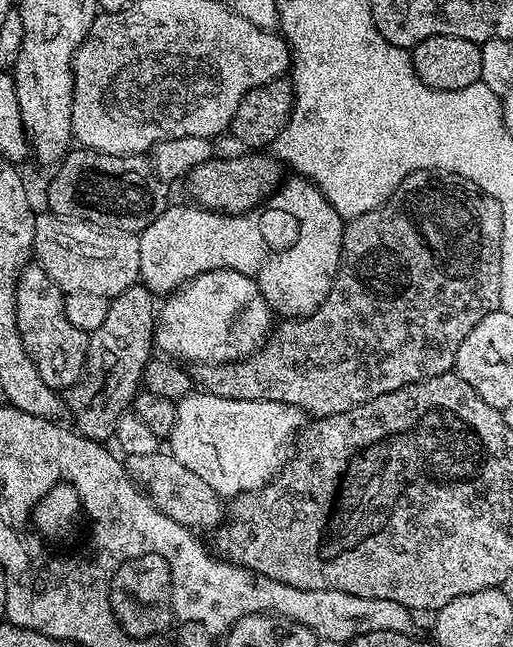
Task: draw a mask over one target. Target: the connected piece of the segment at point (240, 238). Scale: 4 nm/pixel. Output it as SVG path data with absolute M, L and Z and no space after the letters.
M303 178L285 179L280 187L273 191L261 203L260 207L250 212L240 212L231 216L228 212L211 212L208 208L188 204L173 203L154 222L150 222L139 233L140 280L145 288L154 294L171 294L182 287L185 280L192 280L198 274L229 268L238 274L246 274L259 284L269 308L280 318L299 318L314 314L336 277L342 254L342 238L345 221L326 202L322 193Z

